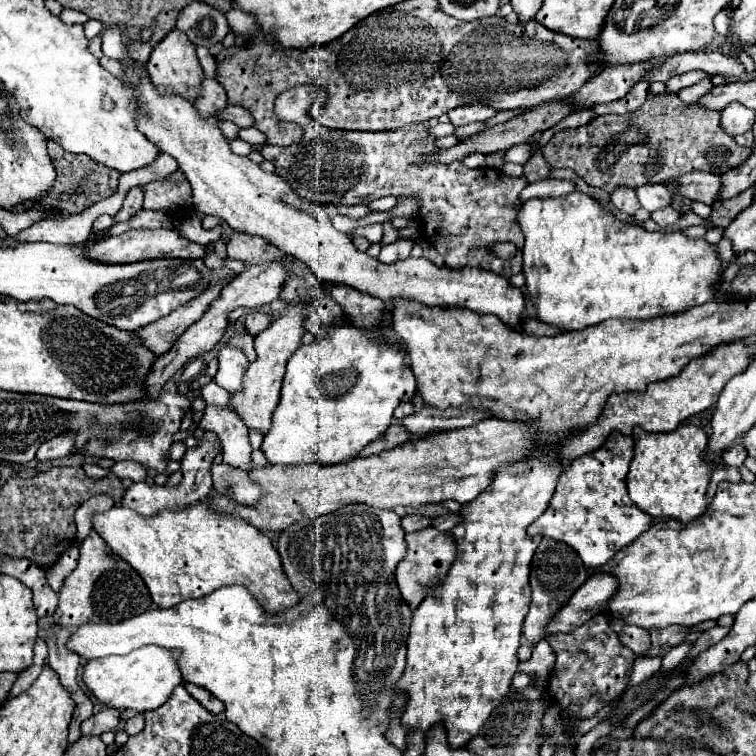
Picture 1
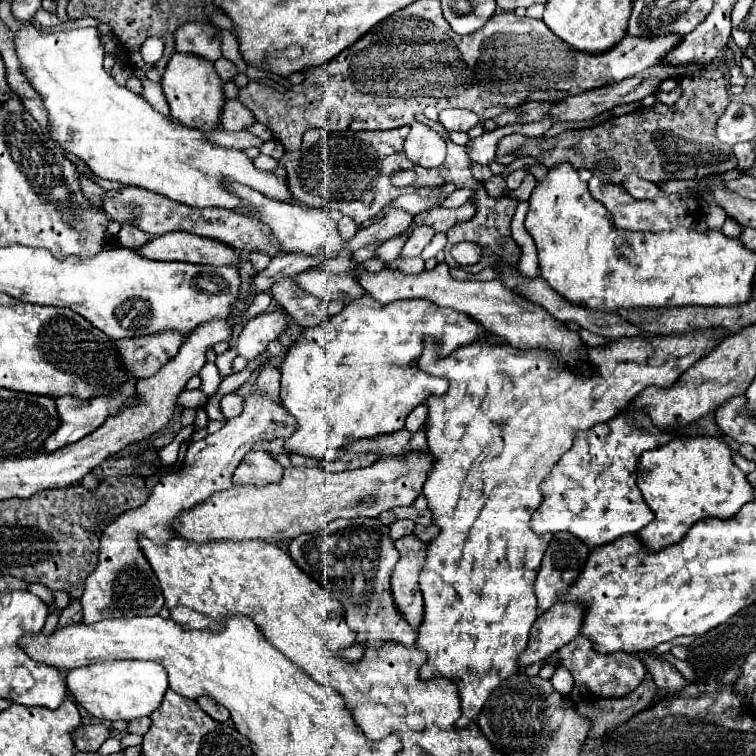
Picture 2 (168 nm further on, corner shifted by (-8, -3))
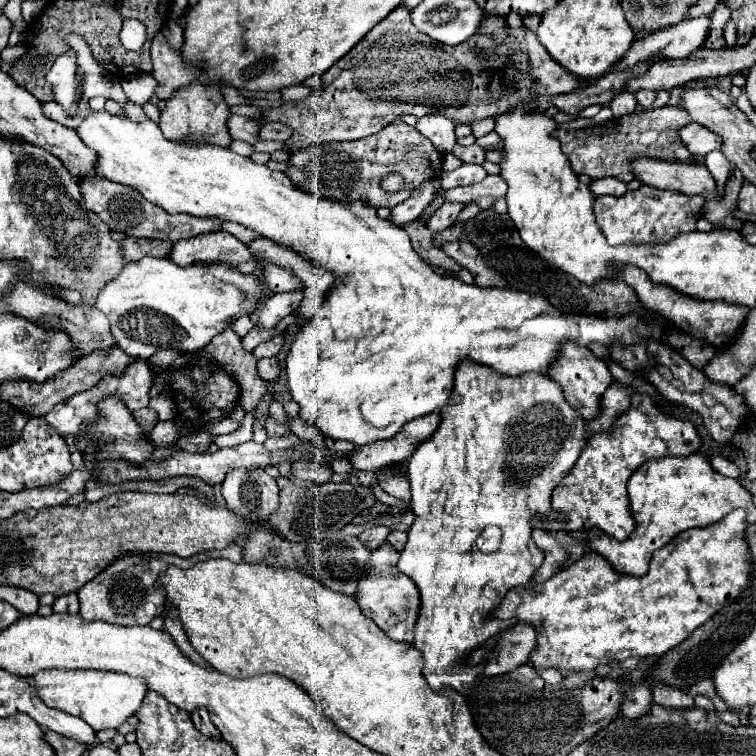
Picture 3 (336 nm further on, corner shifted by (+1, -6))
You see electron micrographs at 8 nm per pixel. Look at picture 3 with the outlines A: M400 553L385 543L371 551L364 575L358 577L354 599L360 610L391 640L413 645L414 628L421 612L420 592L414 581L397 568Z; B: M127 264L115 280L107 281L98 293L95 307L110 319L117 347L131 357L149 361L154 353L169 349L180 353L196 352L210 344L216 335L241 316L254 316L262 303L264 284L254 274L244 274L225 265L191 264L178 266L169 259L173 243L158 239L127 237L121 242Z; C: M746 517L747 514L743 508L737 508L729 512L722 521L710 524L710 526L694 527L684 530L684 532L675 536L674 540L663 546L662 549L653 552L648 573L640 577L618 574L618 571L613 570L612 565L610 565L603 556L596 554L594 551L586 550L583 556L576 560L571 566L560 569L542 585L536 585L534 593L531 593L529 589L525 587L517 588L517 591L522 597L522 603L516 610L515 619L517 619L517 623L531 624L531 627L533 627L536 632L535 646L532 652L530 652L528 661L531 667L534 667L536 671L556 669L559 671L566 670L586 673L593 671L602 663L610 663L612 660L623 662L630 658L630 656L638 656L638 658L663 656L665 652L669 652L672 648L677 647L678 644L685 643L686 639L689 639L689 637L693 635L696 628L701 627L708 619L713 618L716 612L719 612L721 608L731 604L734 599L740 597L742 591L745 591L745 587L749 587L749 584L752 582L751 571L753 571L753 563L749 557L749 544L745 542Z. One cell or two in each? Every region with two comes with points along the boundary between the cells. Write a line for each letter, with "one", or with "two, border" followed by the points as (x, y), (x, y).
A: one
B: two, border (168, 259), (166, 257), (143, 256), (136, 260), (127, 261)
C: one

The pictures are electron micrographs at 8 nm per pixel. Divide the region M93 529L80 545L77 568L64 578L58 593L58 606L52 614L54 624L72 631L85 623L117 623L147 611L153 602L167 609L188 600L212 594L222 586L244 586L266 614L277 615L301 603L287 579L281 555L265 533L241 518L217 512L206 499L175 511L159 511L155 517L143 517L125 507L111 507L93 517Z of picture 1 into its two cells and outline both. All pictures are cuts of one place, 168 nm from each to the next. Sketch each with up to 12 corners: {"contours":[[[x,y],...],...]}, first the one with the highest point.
{"contours":[[[206,499],[93,529],[172,608],[246,587],[269,615],[301,603],[272,540]],[[95,529],[64,578],[54,624],[117,623],[152,603]]]}

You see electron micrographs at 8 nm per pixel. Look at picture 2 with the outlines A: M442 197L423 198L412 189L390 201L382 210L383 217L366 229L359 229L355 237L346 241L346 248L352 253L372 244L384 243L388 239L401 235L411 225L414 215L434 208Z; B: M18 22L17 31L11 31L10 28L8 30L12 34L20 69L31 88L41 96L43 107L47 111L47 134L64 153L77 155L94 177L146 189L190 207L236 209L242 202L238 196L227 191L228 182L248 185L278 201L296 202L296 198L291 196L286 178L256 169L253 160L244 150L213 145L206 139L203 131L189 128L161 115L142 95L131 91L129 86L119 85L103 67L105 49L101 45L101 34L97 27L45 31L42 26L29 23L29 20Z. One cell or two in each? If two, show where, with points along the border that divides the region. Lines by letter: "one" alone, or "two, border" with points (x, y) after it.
A: two, border (413, 215), (406, 210), (393, 208), (384, 217)
B: one

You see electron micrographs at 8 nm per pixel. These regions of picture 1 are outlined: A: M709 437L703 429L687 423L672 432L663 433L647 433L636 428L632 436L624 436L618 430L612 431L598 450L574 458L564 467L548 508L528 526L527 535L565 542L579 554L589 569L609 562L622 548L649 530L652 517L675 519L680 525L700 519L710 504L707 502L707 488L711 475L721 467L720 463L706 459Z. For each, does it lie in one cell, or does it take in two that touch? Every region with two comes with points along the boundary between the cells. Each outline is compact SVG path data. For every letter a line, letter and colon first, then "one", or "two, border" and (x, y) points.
A: two, border (632, 436), (631, 458), (625, 477), (625, 485), (628, 496), (641, 509), (652, 516)

